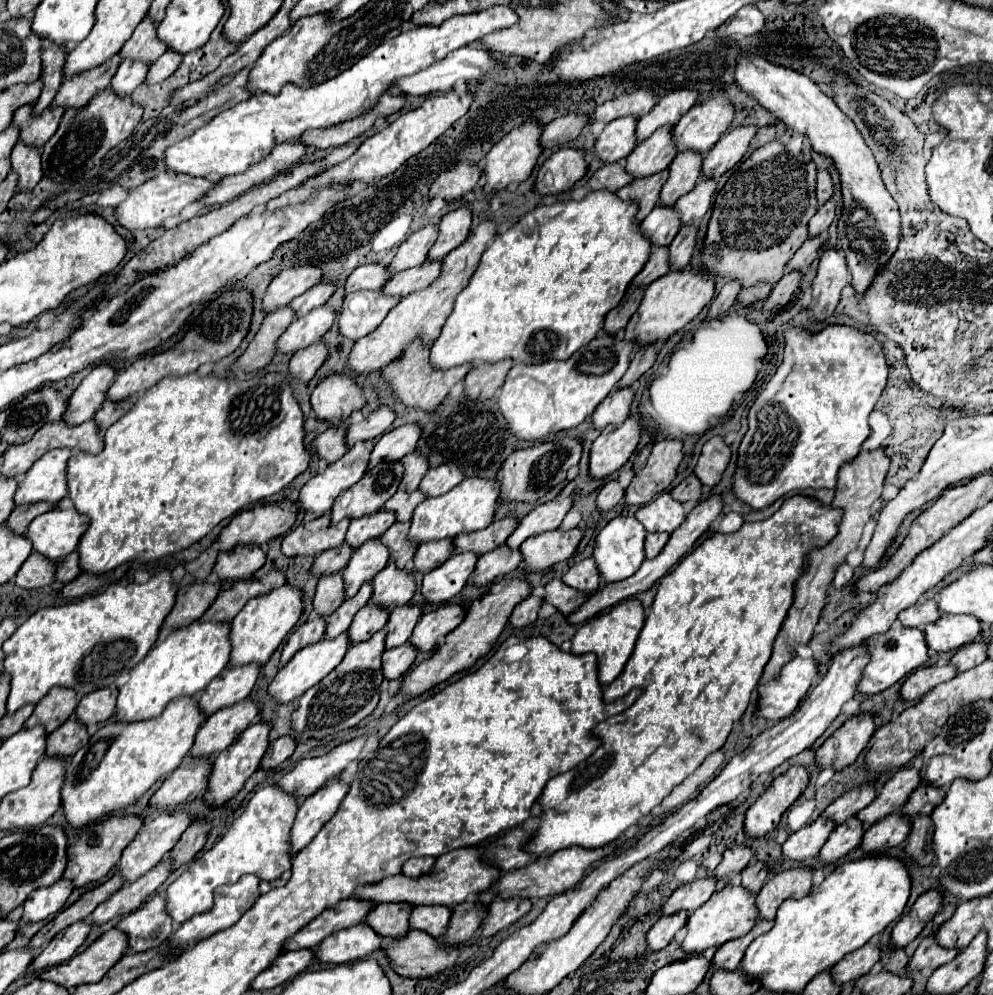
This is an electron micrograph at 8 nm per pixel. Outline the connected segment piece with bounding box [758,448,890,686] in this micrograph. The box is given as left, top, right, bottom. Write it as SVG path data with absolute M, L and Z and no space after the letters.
M884 448L860 450L860 454L854 460L842 464L840 474L838 474L838 484L836 484L836 496L834 496L834 502L832 502L834 508L844 508L844 518L842 518L840 530L838 530L836 538L830 544L826 544L824 548L818 548L818 550L812 550L810 552L806 574L796 582L794 604L792 604L792 608L788 612L788 618L784 620L784 626L782 626L782 630L780 630L776 642L774 642L772 658L766 664L766 668L764 668L762 676L760 676L758 686L764 686L764 684L776 680L780 676L782 666L788 664L794 658L792 648L804 646L804 644L808 644L812 640L814 628L816 628L818 618L820 618L820 612L826 606L828 586L832 584L838 566L844 564L846 562L846 556L852 550L858 548L858 542L862 538L862 530L868 524L868 520L872 518L872 506L874 506L874 502L882 494L882 486L884 486L884 478L886 478L888 466L890 466L890 458L886 456Z

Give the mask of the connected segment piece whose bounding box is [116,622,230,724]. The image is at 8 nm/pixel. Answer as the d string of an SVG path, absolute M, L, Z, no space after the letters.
M192 622L186 628L170 632L160 644L156 644L148 656L130 670L130 680L120 686L116 700L118 722L130 724L138 720L150 720L164 712L170 700L178 696L200 694L226 666L230 654L228 624L198 624Z

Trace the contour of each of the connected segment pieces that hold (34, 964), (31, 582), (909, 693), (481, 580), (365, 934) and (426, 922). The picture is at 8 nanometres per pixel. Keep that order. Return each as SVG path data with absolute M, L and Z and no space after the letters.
M82 920L78 924L72 924L70 928L62 930L58 936L54 936L54 940L50 940L48 946L44 946L30 962L30 970L40 972L44 968L56 966L60 962L66 962L74 956L76 948L86 940L90 932L90 924L88 920Z
M32 552L18 570L14 582L20 588L40 588L46 584L54 584L54 590L60 590L62 584L54 582L54 572L56 572L56 562L46 560L38 552Z
M944 664L944 666L924 666L924 668L918 668L916 672L912 672L906 682L902 684L902 700L904 702L912 702L920 696L924 696L930 688L942 684L942 682L948 682L950 678L956 676L956 668L950 666L950 664Z
M502 544L496 550L492 550L492 552L488 552L488 554L478 558L476 570L472 574L472 584L476 588L488 586L494 580L504 578L510 572L514 572L520 562L522 562L520 552L518 550L510 550L506 544Z
M356 924L354 928L344 928L342 932L322 940L316 948L316 958L330 964L356 962L370 956L380 946L382 936L378 936L378 932L374 932L368 924Z
M414 906L410 914L410 928L424 930L432 936L442 936L450 926L450 908L446 906Z

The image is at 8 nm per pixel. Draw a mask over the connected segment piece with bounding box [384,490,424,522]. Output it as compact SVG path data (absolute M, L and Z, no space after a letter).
M398 490L398 492L384 504L384 508L390 510L390 512L394 512L398 522L410 522L414 508L416 508L422 500L424 500L424 496L422 496L420 492L410 492L410 494L408 494L408 492Z

